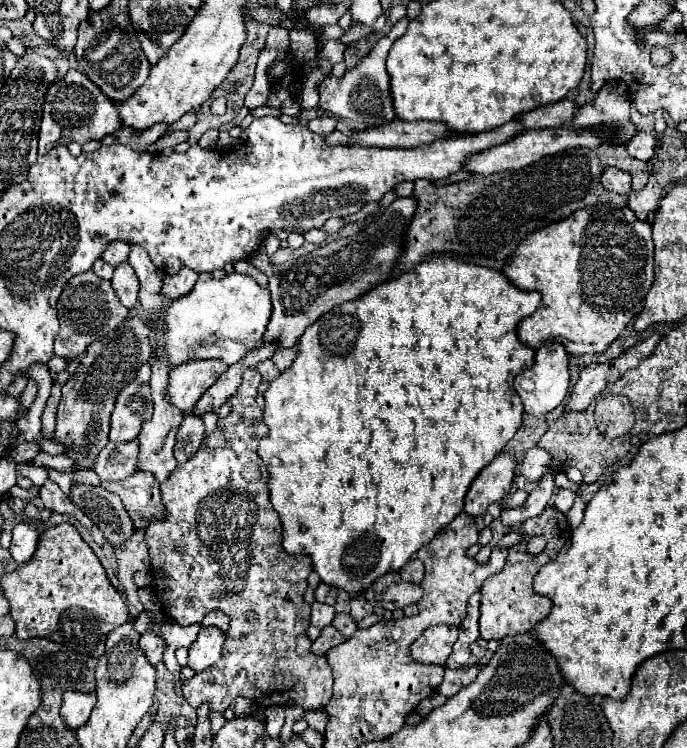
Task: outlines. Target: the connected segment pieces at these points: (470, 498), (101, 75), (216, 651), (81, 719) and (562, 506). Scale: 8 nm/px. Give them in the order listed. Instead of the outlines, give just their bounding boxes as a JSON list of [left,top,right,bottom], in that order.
[[464,454,514,516],[74,2,152,102],[188,626,226,672],[60,692,96,730],[554,488,574,512]]

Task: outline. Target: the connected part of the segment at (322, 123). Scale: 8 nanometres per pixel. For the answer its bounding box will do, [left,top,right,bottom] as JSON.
[308,116,336,136]

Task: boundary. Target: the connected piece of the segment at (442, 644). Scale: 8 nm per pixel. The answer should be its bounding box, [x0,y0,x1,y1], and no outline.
[412,624,458,666]

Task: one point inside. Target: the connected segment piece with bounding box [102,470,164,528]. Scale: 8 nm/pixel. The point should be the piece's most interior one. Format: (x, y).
(140, 493)

